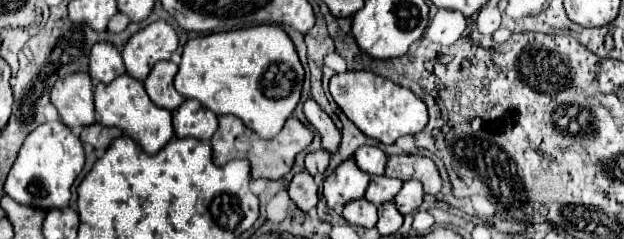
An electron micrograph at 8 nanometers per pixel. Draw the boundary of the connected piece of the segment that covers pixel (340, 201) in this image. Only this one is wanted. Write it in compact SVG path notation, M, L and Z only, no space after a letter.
M352 158L342 162L332 174L324 178L324 200L328 208L340 212L348 202L364 198L368 180L370 176L364 176L364 172L352 164Z

